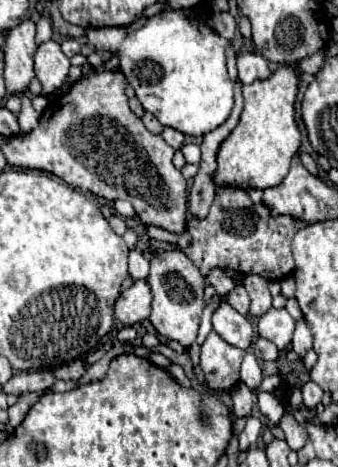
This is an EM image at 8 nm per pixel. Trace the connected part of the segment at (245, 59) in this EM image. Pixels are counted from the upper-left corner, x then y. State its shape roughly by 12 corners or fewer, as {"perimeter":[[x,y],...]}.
{"perimeter":[[238,54],[238,78],[252,84],[268,78],[268,60],[260,54]]}

